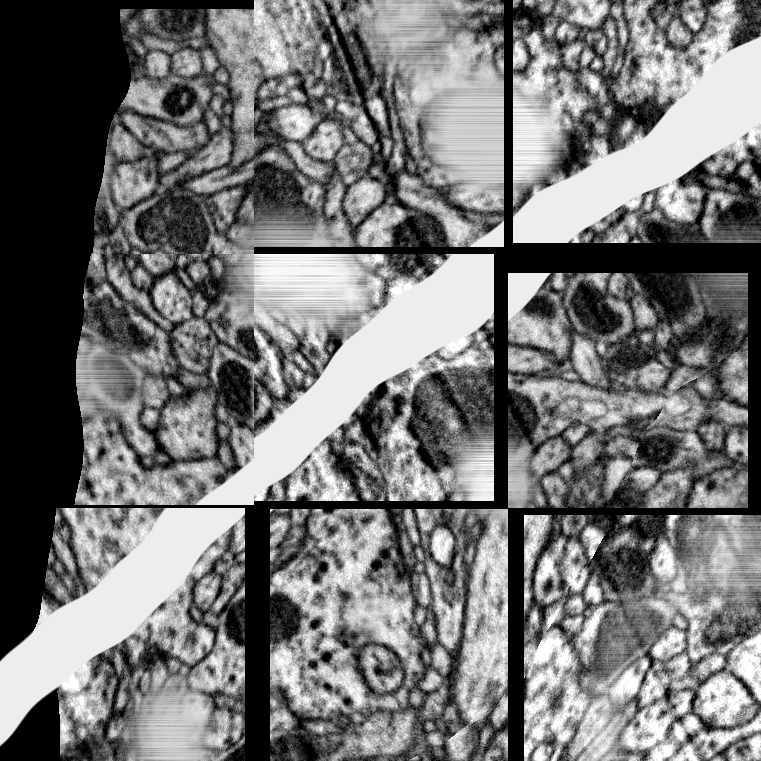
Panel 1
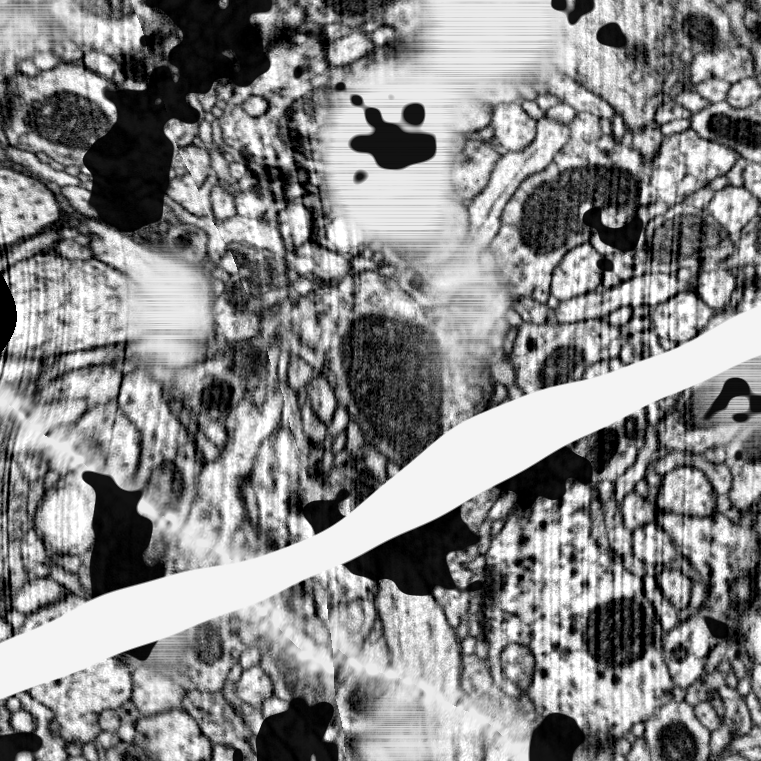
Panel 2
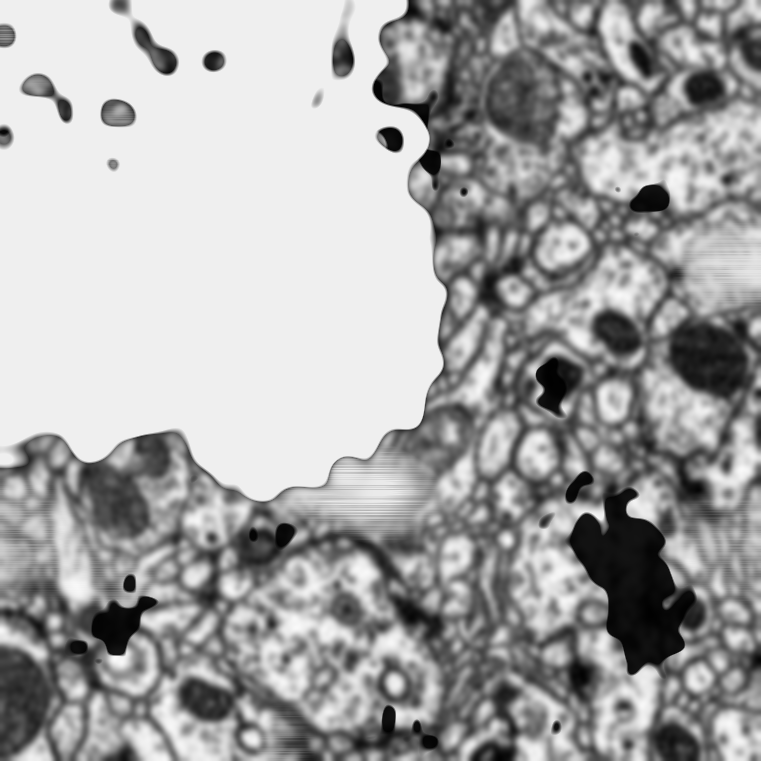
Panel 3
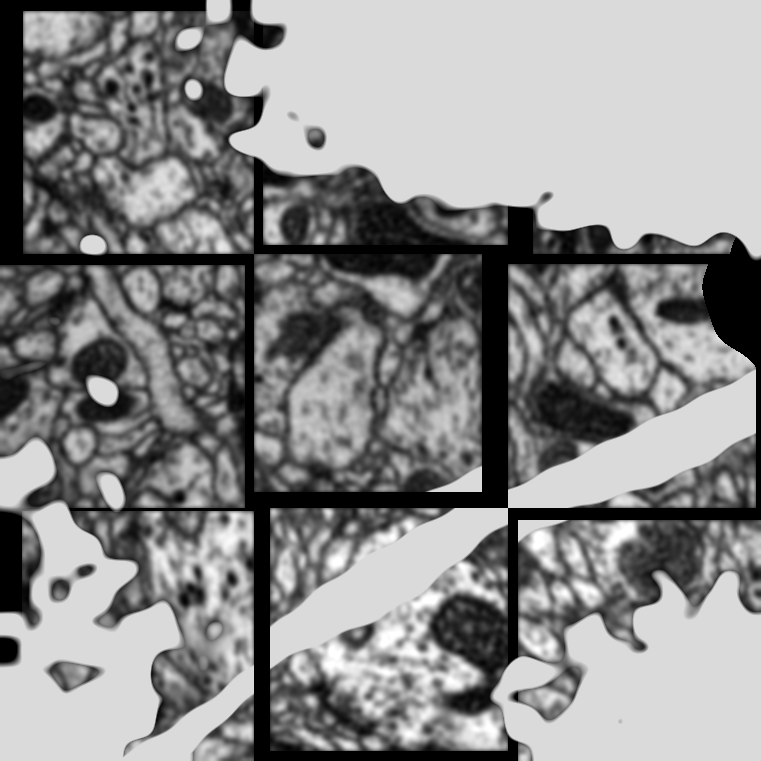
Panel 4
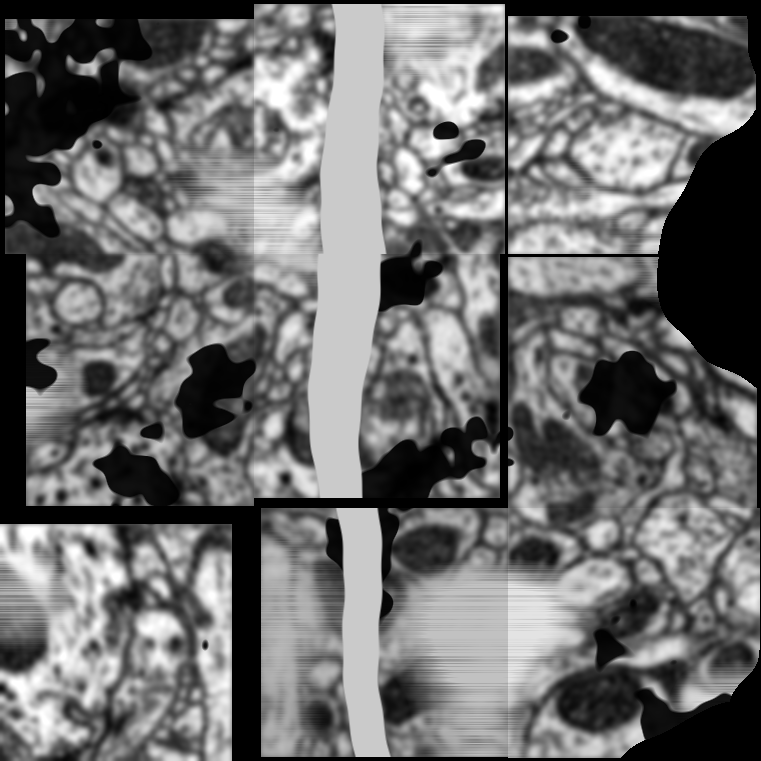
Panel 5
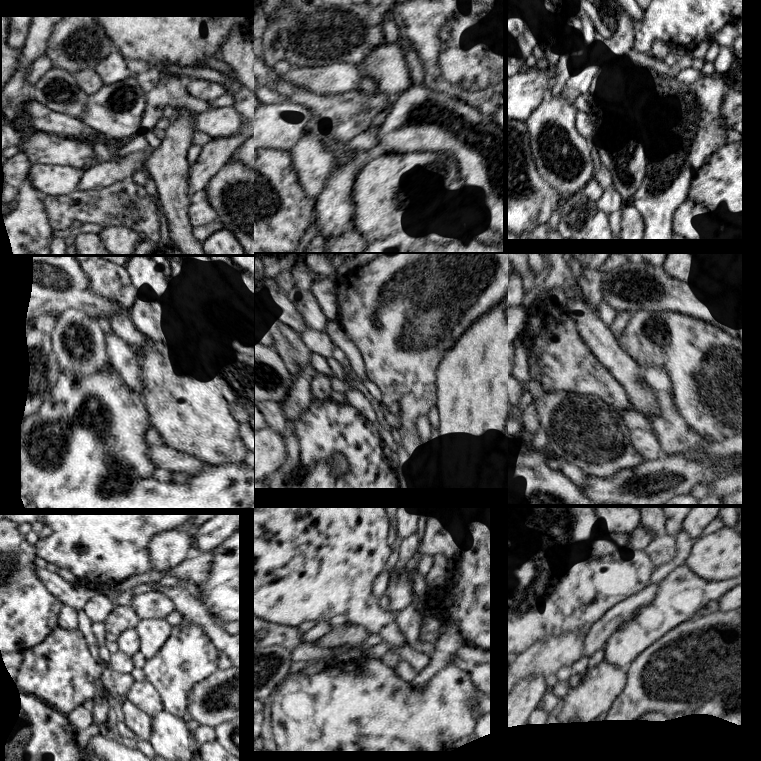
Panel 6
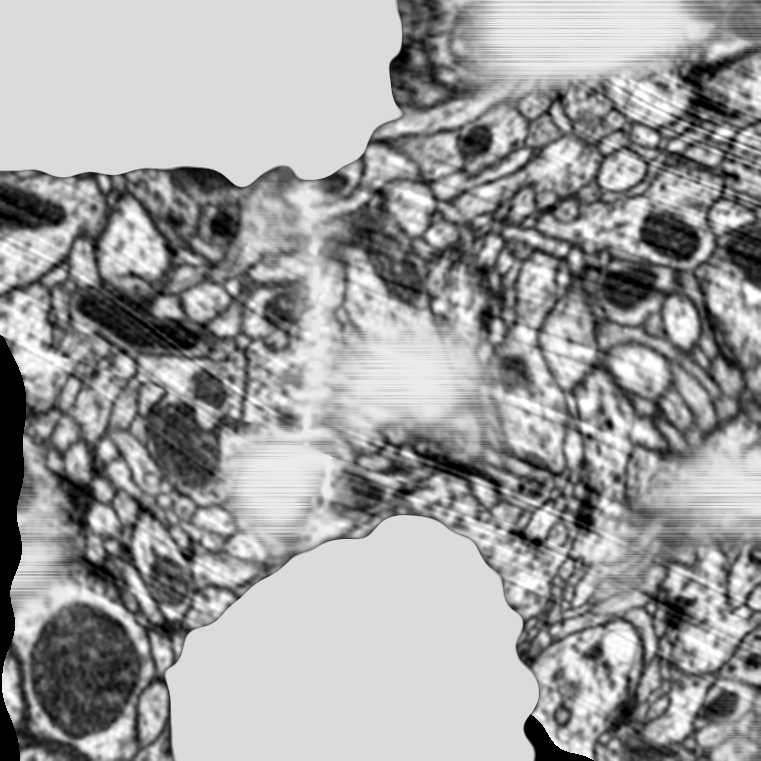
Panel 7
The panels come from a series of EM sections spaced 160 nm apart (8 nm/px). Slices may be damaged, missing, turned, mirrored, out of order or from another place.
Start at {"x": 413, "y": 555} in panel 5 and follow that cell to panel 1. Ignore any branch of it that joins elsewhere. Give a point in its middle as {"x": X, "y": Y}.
{"x": 610, "y": 640}

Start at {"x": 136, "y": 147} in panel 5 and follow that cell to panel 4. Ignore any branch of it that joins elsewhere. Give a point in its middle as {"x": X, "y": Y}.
{"x": 188, "y": 133}

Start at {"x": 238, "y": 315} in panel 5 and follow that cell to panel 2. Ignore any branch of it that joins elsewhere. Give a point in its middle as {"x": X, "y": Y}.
{"x": 432, "y": 287}

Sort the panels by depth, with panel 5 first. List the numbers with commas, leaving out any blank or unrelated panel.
5, 2, 1, 6, 4, 7, 3

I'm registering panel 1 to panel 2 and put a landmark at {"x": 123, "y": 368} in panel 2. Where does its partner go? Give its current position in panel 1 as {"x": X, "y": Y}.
{"x": 728, "y": 432}

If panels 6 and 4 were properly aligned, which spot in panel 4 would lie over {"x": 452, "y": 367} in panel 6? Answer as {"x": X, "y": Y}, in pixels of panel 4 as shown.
{"x": 301, "y": 404}

